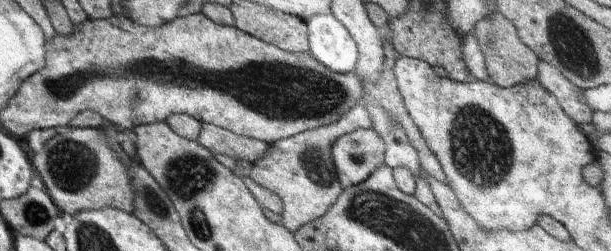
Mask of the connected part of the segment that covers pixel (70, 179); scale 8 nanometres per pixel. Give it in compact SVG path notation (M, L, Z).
M67 128L64 133L56 133L49 142L36 147L31 154L31 164L41 175L46 192L61 212L73 216L81 210L101 210L107 206L127 214L134 211L131 178L117 158L117 152L109 146L102 129Z

